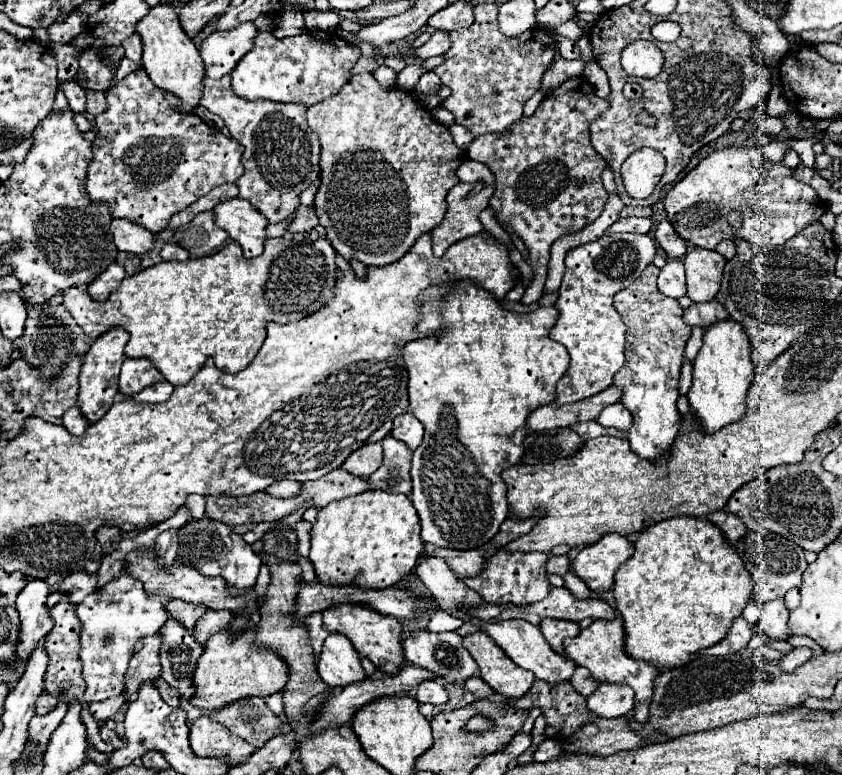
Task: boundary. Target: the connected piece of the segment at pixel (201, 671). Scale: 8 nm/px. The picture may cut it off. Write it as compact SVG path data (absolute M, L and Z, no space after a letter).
M229 627L213 635L197 661L197 669L193 673L195 693L191 695L191 703L203 711L217 711L233 701L245 697L267 697L281 691L287 683L287 665L281 663L281 657L275 657L271 649L259 649L255 645L255 629L247 629L245 635L239 637L229 635Z

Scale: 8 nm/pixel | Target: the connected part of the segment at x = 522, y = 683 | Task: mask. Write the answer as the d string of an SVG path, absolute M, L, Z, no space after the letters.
M471 633L463 639L463 645L469 649L471 657L475 657L481 679L491 685L495 693L505 699L519 699L531 689L535 681L533 673L509 661L505 651L501 651L501 647L487 633Z

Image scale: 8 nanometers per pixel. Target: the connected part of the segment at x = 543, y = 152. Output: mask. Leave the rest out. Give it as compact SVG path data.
M573 77L573 79L567 79L561 87L557 87L551 95L547 95L531 117L523 117L505 133L479 135L467 147L469 159L485 163L495 175L497 191L491 197L489 207L493 209L497 221L507 223L523 239L523 243L529 249L527 263L533 267L535 277L521 299L523 305L531 305L539 301L543 295L551 243L563 235L581 231L583 227L593 223L601 215L607 203L607 191L601 183L601 173L607 165L605 165L605 159L591 147L591 141L589 141L589 125L593 117L599 117L607 109L607 105L609 103L605 99L599 99L595 95L593 87L589 85L585 77Z

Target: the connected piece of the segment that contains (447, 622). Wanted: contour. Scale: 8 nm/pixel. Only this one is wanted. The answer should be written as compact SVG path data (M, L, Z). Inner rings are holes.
M437 611L431 619L429 619L429 625L427 629L433 631L433 633L439 633L439 631L457 631L465 621L461 621L459 617L453 617L445 611Z

